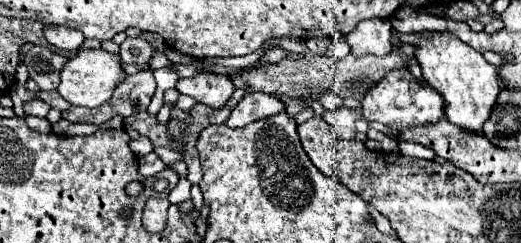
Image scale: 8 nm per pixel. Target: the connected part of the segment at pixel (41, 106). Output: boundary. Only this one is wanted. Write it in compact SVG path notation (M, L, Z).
M35 98L35 100L31 100L31 102L27 102L27 104L25 104L25 114L45 118L45 116L47 116L47 112L49 112L49 108L51 108L51 106L49 106L47 102L43 102L41 98Z

